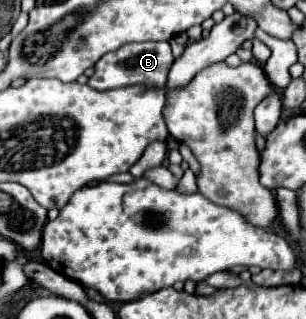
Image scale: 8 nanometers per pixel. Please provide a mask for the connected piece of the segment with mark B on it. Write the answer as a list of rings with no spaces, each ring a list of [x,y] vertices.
[[[133,42],[123,44],[119,50],[105,54],[97,64],[95,72],[89,78],[87,86],[93,86],[95,90],[111,90],[111,88],[123,88],[123,86],[147,86],[147,88],[161,88],[167,82],[167,74],[173,64],[173,54],[169,42]]]

